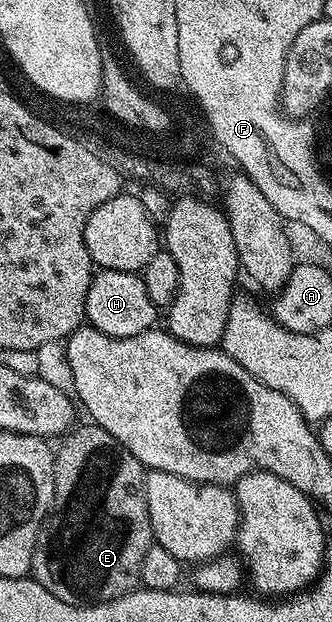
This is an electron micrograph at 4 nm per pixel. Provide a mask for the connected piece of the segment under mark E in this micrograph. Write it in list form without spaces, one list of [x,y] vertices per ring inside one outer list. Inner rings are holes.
[[[95,423],[77,424],[59,442],[54,453],[54,499],[50,516],[36,543],[32,560],[31,576],[39,585],[46,587],[50,595],[71,605],[101,605],[122,595],[131,593],[140,585],[142,559],[154,543],[150,511],[146,507],[146,479],[144,465]]]

